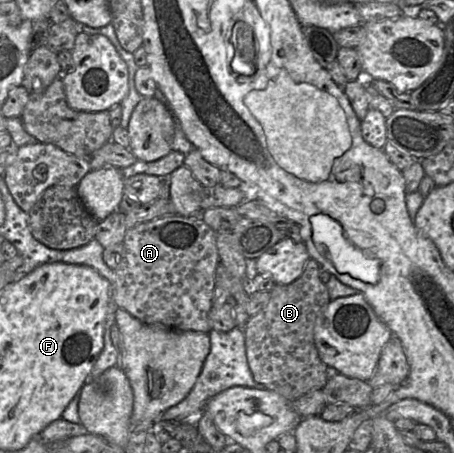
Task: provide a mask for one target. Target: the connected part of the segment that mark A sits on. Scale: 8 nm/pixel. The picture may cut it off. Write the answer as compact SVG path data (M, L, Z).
M172 214L138 224L126 231L123 258L114 270L116 281L112 286L111 299L118 308L126 310L143 323L160 324L179 331L208 333L211 330L209 311L218 263L216 231L202 220L202 216Z

